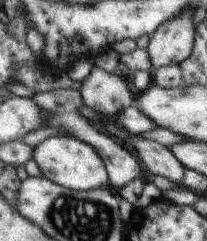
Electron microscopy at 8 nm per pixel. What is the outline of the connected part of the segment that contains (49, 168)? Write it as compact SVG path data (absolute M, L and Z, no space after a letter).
M52 136L34 147L33 157L39 165L41 174L59 185L72 190L91 190L98 187L106 187L109 183L105 163L97 151L87 143L73 136Z

